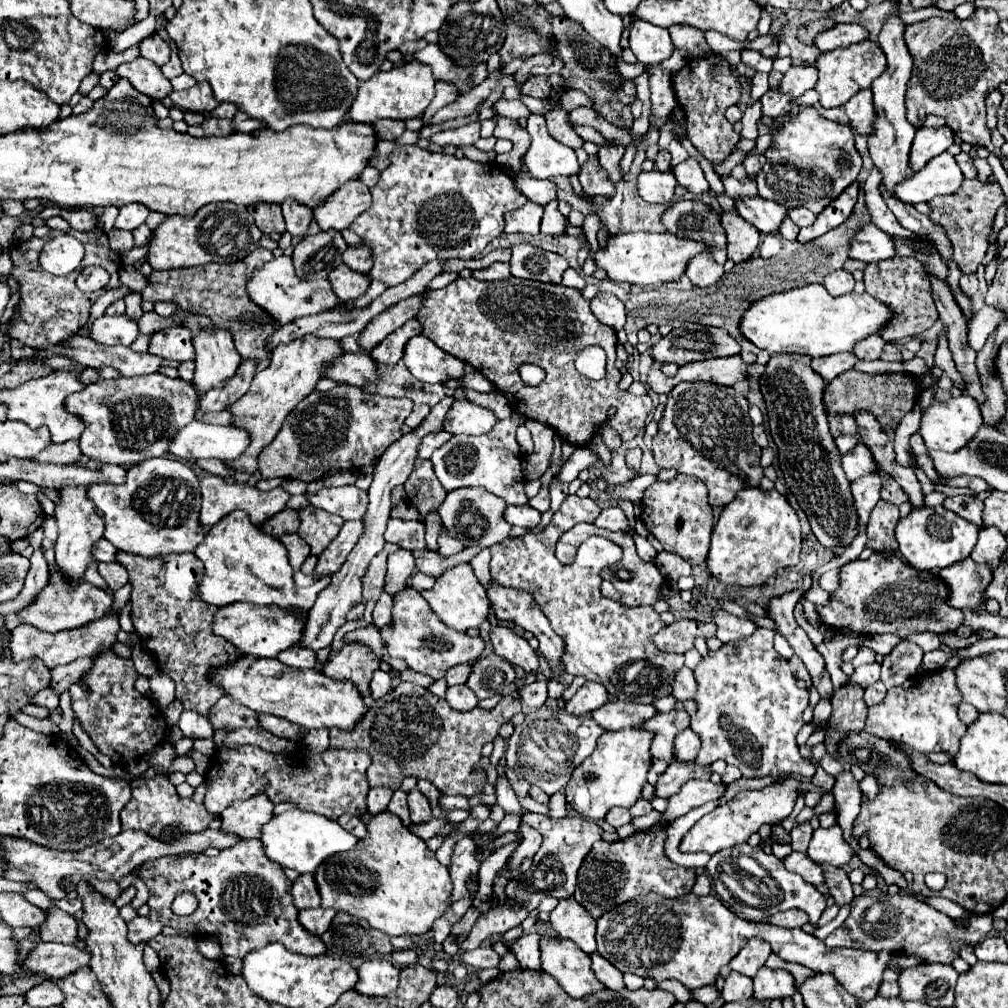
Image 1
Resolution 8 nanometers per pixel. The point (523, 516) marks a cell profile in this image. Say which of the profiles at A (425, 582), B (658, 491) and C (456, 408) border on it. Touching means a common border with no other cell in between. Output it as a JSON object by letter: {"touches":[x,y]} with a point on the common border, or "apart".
{"A":"apart","B":"apart","C":"apart"}

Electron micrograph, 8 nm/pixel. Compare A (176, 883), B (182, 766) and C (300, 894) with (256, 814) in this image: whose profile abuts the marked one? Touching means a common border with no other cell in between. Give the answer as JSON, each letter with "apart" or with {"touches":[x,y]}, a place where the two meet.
{"A":{"touches":[248,839]},"B":"apart","C":"apart"}

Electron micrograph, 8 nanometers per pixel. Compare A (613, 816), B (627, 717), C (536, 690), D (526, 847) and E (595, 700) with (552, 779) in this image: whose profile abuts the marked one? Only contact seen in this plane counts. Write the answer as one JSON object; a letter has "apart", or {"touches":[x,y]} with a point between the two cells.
{"A":"apart","B":{"touches":[598,723]},"C":{"touches":[533,708]},"D":"apart","E":{"touches":[573,713]}}

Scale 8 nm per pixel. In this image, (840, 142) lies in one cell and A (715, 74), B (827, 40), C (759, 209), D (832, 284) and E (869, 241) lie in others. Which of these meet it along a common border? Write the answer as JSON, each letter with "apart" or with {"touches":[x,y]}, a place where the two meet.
{"A":"apart","B":"apart","C":{"touches":[773,201]},"D":"apart","E":"apart"}

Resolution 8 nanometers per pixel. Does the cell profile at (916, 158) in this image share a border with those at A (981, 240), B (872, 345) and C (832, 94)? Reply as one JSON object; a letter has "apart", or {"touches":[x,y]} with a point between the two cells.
{"A":"apart","B":"apart","C":"apart"}

